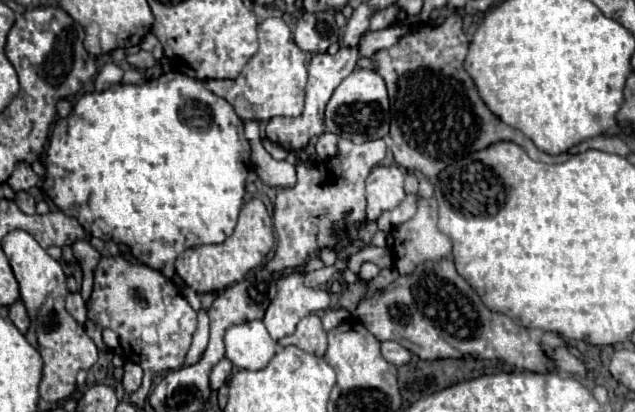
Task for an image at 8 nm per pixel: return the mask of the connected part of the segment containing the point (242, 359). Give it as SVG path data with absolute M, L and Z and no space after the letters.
M260 320L230 326L224 336L226 358L244 370L262 370L276 354L276 342Z

